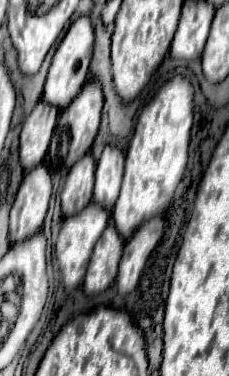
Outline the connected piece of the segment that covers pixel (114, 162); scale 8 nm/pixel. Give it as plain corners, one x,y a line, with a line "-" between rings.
106,145
102,157
96,165
96,185
94,185
94,201
104,209
112,209
124,173
124,151
114,145

